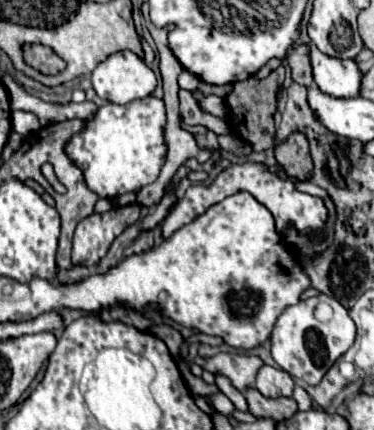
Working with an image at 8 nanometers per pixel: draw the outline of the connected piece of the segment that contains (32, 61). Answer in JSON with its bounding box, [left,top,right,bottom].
[23,44,65,74]

